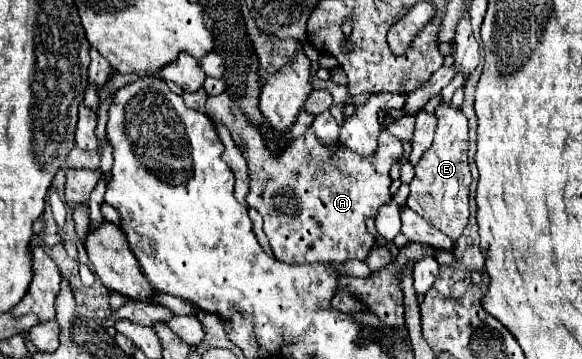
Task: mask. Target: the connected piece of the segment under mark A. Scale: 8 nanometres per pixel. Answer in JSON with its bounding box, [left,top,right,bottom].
[207,93,403,263]

